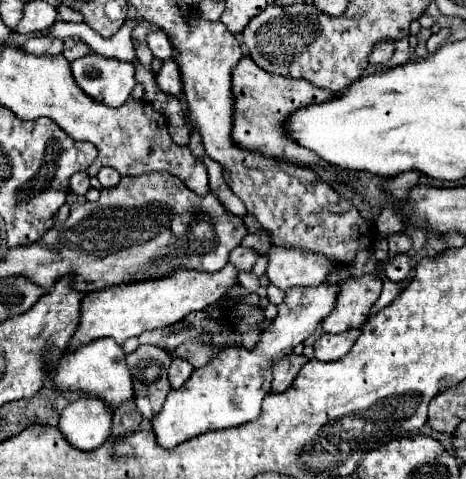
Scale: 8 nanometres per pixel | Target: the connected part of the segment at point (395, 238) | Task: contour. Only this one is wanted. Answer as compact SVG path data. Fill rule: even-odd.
M402 233L390 235L388 237L388 243L390 243L390 259L396 257L396 255L400 255L400 253L408 253L410 247L412 247L410 237L408 235L402 235Z

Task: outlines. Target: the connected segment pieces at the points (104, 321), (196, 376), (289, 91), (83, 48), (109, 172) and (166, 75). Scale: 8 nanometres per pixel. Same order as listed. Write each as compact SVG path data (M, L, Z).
M228 263L220 273L200 273L178 269L172 277L108 287L102 291L86 293L80 303L80 325L72 335L66 349L76 349L76 345L88 345L100 337L112 337L116 343L124 343L130 337L138 337L150 329L162 329L184 319L192 311L202 311L212 303L218 303L228 287L236 281L236 269Z
M340 283L288 289L282 305L278 307L278 317L260 335L254 349L222 349L204 369L194 369L192 377L186 381L184 387L170 389L162 409L152 417L152 431L156 435L156 443L160 443L164 449L174 449L176 445L196 435L216 429L238 427L258 419L262 399L266 393L270 393L272 363L290 355L298 343L304 343L314 333L316 325L334 309L338 289Z
M242 57L236 69L232 69L232 95L236 97L236 109L232 115L232 121L234 121L232 141L236 141L236 145L250 149L250 151L260 151L268 157L288 157L300 165L318 163L324 167L332 167L320 157L316 157L316 153L308 149L300 149L300 145L290 141L284 133L284 119L290 113L294 113L300 107L312 105L312 103L330 101L334 97L332 91L314 87L312 83L304 79L288 79L288 77L266 73L250 57Z
M66 39L64 41L64 57L68 59L68 61L74 61L74 59L80 59L80 57L86 57L86 55L92 55L94 51L92 51L92 47L88 47L84 41L78 41L78 43L74 43L72 39Z
M102 167L98 173L98 181L102 187L116 187L120 183L120 179L122 179L122 175L118 175L116 169L112 169L112 167Z
M164 61L162 69L156 73L156 83L160 87L160 91L170 93L170 95L182 95L182 81L180 81L180 71L176 67L176 63Z

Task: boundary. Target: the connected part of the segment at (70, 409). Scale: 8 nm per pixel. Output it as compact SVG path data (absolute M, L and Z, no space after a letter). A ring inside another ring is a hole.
M80 397L62 411L58 427L76 449L92 451L108 439L112 415L100 397Z

